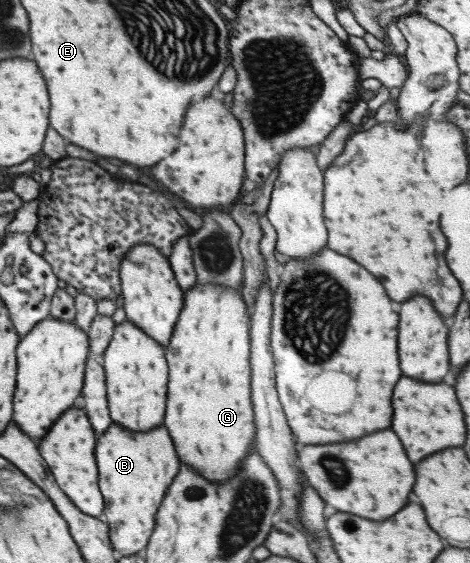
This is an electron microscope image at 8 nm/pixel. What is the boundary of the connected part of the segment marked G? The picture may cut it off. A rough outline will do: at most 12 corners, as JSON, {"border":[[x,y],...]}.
{"border":[[195,283],[164,355],[164,427],[220,485],[255,443],[239,288]]}

